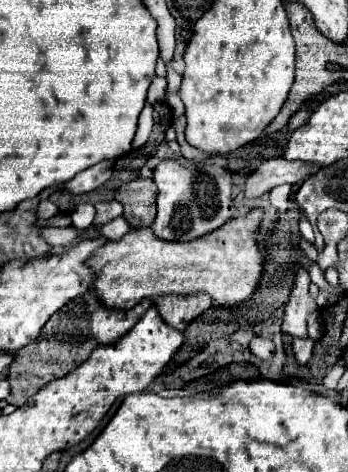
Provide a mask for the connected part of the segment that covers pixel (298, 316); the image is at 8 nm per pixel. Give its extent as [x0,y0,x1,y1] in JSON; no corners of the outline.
[281,269,313,337]

